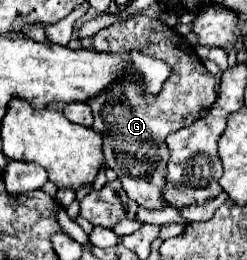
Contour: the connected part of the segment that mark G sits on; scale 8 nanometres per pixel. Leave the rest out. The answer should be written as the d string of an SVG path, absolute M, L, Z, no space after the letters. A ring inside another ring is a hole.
M136 16L134 20L116 22L110 28L100 30L92 42L98 52L126 52L136 48L172 66L172 76L166 80L160 96L156 96L156 104L144 104L144 96L140 96L140 84L132 84L132 80L124 80L124 84L108 88L104 96L96 96L96 100L90 104L94 116L92 128L104 134L106 166L118 172L118 180L122 182L128 198L132 198L142 208L160 210L166 206L162 188L166 184L166 164L170 158L166 136L174 130L194 124L200 112L216 100L216 80L204 68L190 42L156 18Z

